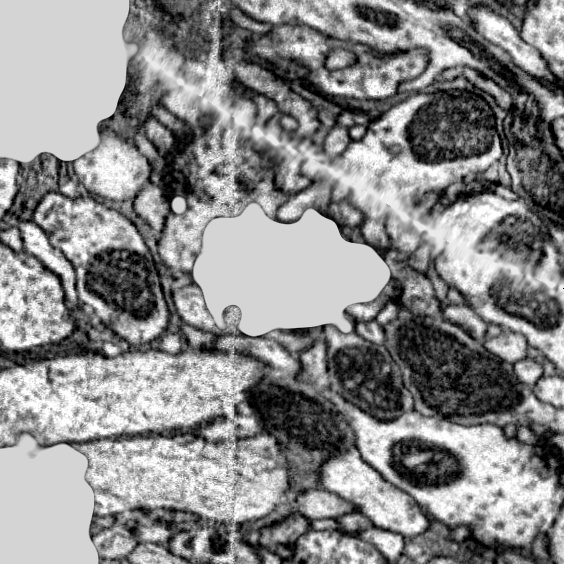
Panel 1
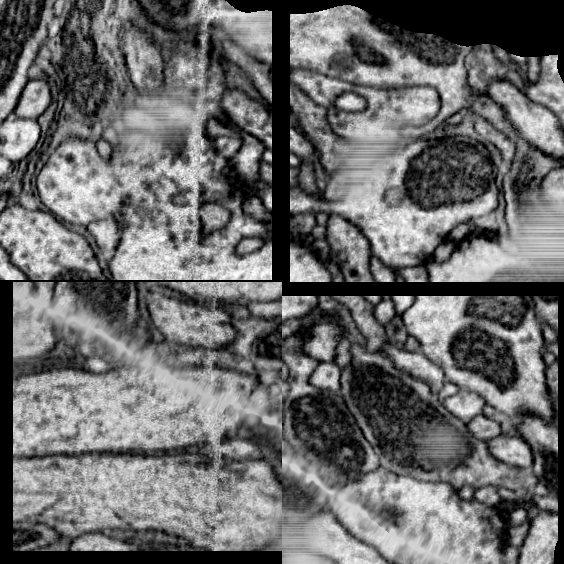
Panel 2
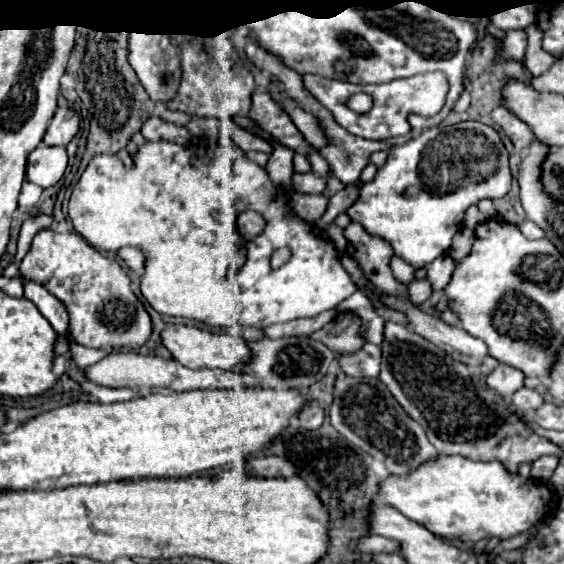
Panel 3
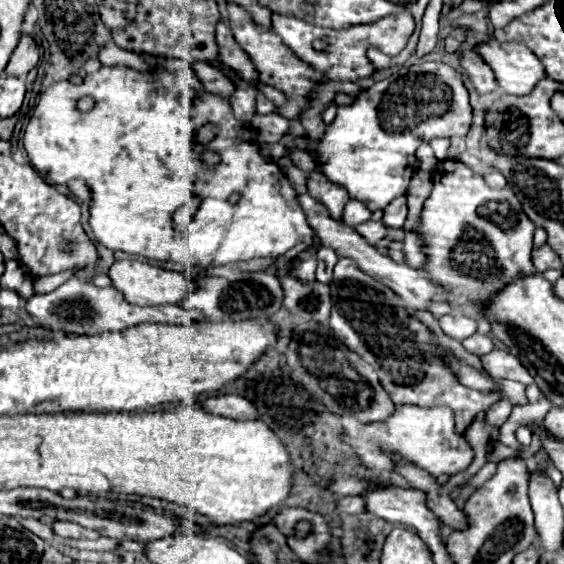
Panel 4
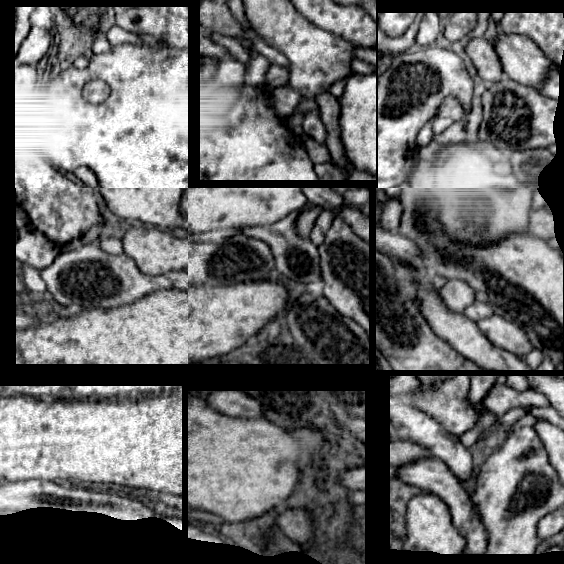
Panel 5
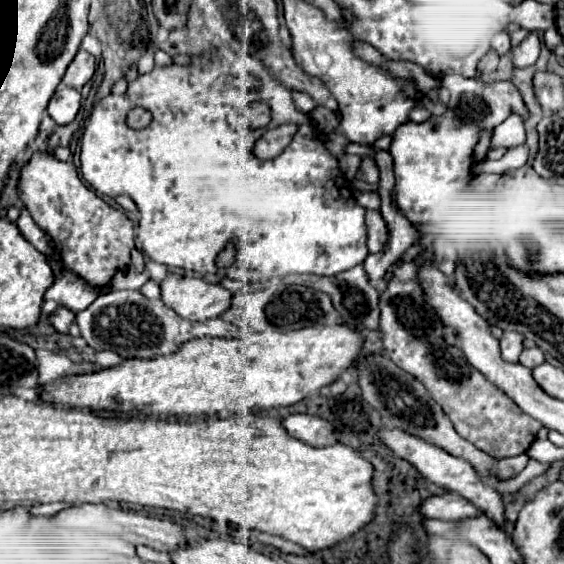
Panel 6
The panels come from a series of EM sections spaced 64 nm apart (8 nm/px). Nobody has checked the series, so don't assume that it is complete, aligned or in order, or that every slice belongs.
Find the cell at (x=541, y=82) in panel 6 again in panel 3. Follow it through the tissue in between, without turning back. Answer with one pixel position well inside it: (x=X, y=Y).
(x=520, y=135)

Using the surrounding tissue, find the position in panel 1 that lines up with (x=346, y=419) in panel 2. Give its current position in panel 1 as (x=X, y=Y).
(x=388, y=368)

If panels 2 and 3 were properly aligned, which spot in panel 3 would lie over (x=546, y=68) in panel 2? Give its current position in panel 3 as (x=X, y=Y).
(x=547, y=51)

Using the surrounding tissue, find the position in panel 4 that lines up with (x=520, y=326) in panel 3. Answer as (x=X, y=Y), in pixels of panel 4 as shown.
(x=473, y=272)

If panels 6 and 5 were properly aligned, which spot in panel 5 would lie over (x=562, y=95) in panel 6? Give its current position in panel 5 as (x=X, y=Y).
(x=504, y=63)

